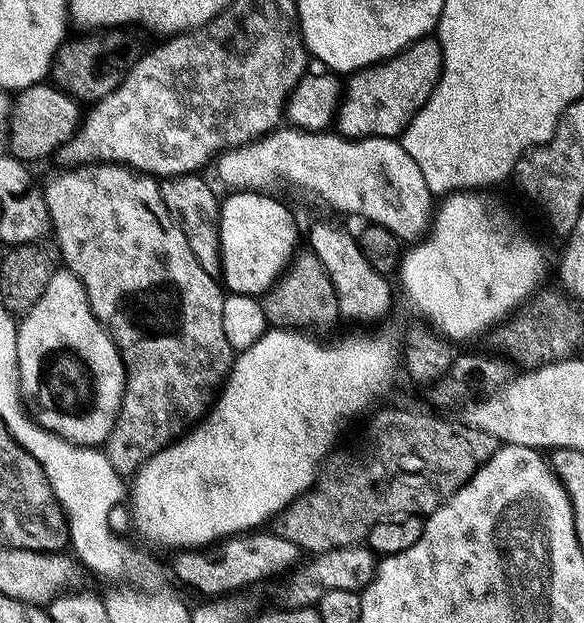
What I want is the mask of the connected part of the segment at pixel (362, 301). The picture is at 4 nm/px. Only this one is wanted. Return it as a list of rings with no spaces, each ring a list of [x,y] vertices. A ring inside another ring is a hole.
[[[317,220],[309,228],[308,251],[319,258],[323,270],[331,278],[331,286],[337,295],[337,311],[340,319],[354,320],[357,324],[373,324],[381,320],[389,312],[393,304],[393,288],[389,285],[390,277],[386,273],[375,270],[367,258],[363,258],[363,250],[357,245],[356,235],[329,220]]]

